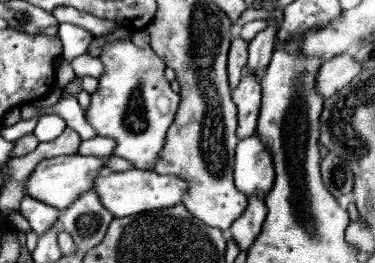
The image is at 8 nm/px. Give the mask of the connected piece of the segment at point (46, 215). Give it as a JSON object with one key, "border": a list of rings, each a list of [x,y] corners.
{"border":[[[32,197],[22,199],[20,213],[28,219],[28,223],[32,225],[32,229],[38,235],[44,235],[58,221],[58,211],[54,207],[48,207],[46,203],[40,203],[40,201],[32,199]]]}

